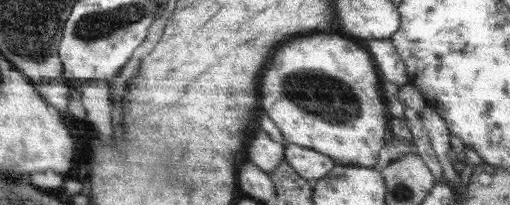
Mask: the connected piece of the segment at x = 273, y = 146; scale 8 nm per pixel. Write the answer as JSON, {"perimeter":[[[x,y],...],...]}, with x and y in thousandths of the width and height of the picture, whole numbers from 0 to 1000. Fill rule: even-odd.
{"perimeter":[[[516,629],[496,639],[496,688],[480,707],[480,737],[488,780],[516,834],[531,839],[543,824],[543,805],[557,776],[559,717],[553,698],[537,688]]]}

